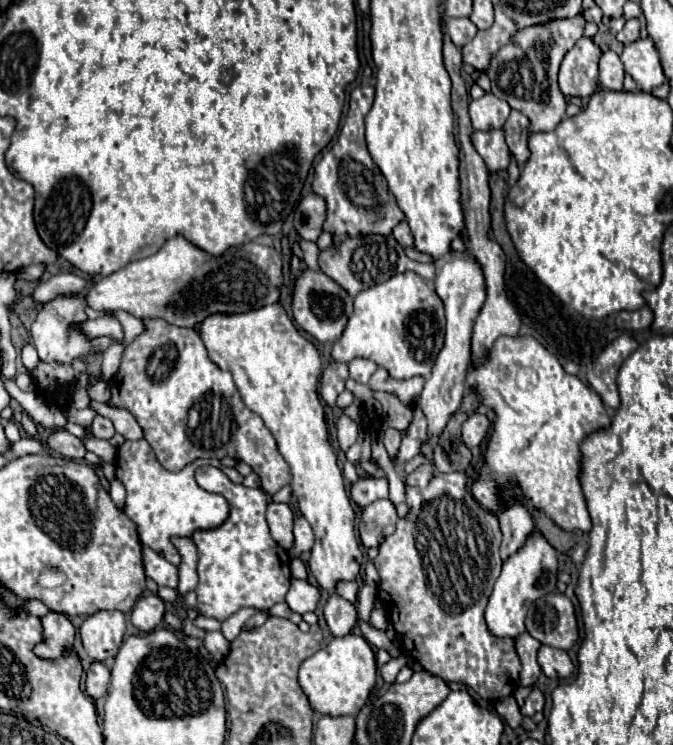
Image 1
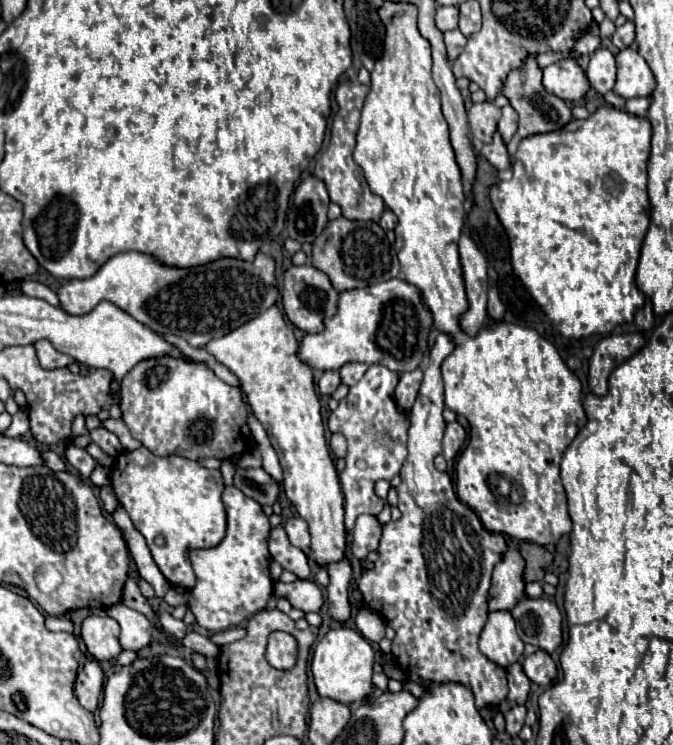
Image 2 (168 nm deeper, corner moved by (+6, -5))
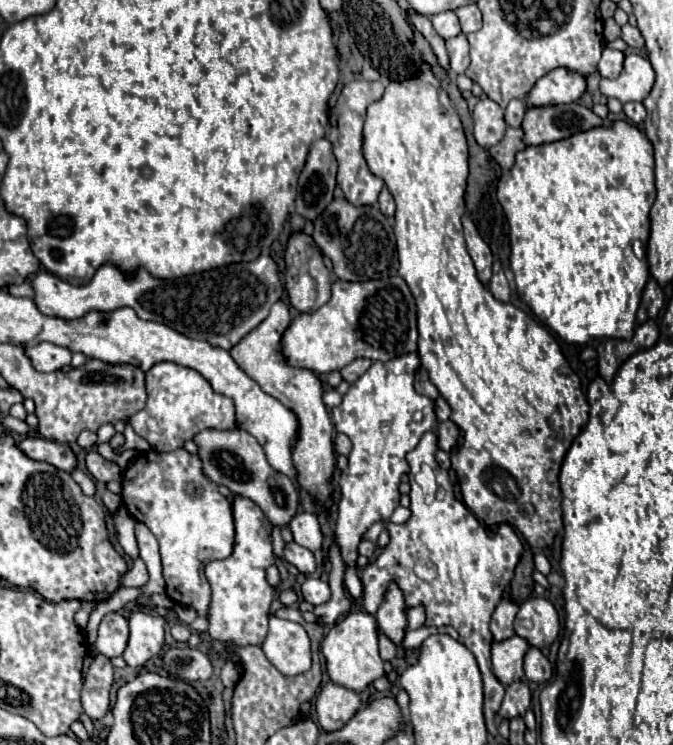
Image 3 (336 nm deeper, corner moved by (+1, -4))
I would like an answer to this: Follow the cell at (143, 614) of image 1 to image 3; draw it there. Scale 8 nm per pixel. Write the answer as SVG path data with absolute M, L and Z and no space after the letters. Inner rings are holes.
M132 610L128 614L130 638L124 650L124 660L132 668L142 668L152 656L156 656L164 644L166 618L152 616L142 610Z

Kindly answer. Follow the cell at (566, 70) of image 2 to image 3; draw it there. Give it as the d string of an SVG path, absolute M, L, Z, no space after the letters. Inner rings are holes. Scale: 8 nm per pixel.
M556 68L548 72L534 84L528 92L526 104L528 106L548 106L548 104L570 104L584 96L586 92L586 78L578 76L578 72L570 72L570 68Z

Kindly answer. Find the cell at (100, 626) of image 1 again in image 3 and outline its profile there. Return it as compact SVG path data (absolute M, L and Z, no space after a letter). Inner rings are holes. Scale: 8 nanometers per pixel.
M106 614L98 628L98 638L92 644L94 654L104 654L106 658L122 656L128 642L128 620L118 614Z

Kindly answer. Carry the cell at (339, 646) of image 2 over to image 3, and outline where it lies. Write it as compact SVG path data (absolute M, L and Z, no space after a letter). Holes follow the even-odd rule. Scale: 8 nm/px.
M350 612L338 620L322 642L322 654L326 658L326 672L330 680L354 692L364 692L376 678L384 676L384 662L378 656L378 624L376 618L366 612Z

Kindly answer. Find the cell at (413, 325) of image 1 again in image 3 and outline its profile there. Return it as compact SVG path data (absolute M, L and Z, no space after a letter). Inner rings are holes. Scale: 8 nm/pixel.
M390 276L388 282L384 280L368 280L368 282L340 282L332 284L332 298L318 308L314 314L300 314L292 320L290 328L282 336L282 350L286 360L298 368L310 368L318 374L328 374L332 370L342 370L356 358L370 358L370 360L394 360L398 356L416 352L418 342L418 326L416 326L416 308L414 296L408 284L400 276Z

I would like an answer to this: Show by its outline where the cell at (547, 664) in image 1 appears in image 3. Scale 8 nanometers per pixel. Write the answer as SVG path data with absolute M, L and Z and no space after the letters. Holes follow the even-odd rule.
M530 648L526 658L524 658L524 672L526 672L526 678L530 682L536 682L536 684L544 684L544 682L550 682L552 680L552 664L548 662L548 658L538 650L538 648Z

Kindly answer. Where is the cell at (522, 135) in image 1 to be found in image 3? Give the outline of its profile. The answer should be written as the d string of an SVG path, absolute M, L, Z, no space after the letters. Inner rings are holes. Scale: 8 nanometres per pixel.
M512 100L512 102L506 106L506 114L504 114L506 124L512 126L512 128L520 128L522 118L524 118L524 112L526 112L524 100Z

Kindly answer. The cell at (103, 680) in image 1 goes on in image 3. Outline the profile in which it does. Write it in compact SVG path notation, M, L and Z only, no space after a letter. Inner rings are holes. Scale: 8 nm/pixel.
M102 654L94 656L94 660L88 668L88 674L84 678L84 688L82 688L84 712L94 722L104 718L104 714L110 708L110 686L114 682L112 674L114 674L112 662Z

